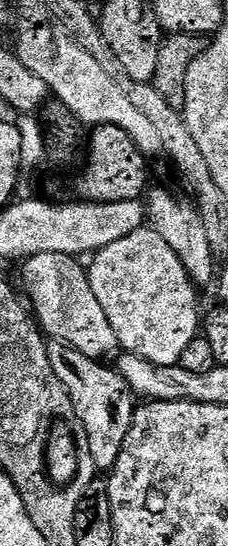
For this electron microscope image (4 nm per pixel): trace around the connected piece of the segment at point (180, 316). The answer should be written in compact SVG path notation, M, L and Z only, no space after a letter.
M144 226L99 249L90 260L91 264L87 268L89 285L105 310L120 349L154 365L178 365L185 347L197 339L201 328L201 312L199 314L199 300L195 297L196 284L190 280L189 274L185 274L185 266L181 266L177 254L169 250L169 242L165 242L165 238L161 238L161 234L149 226Z

